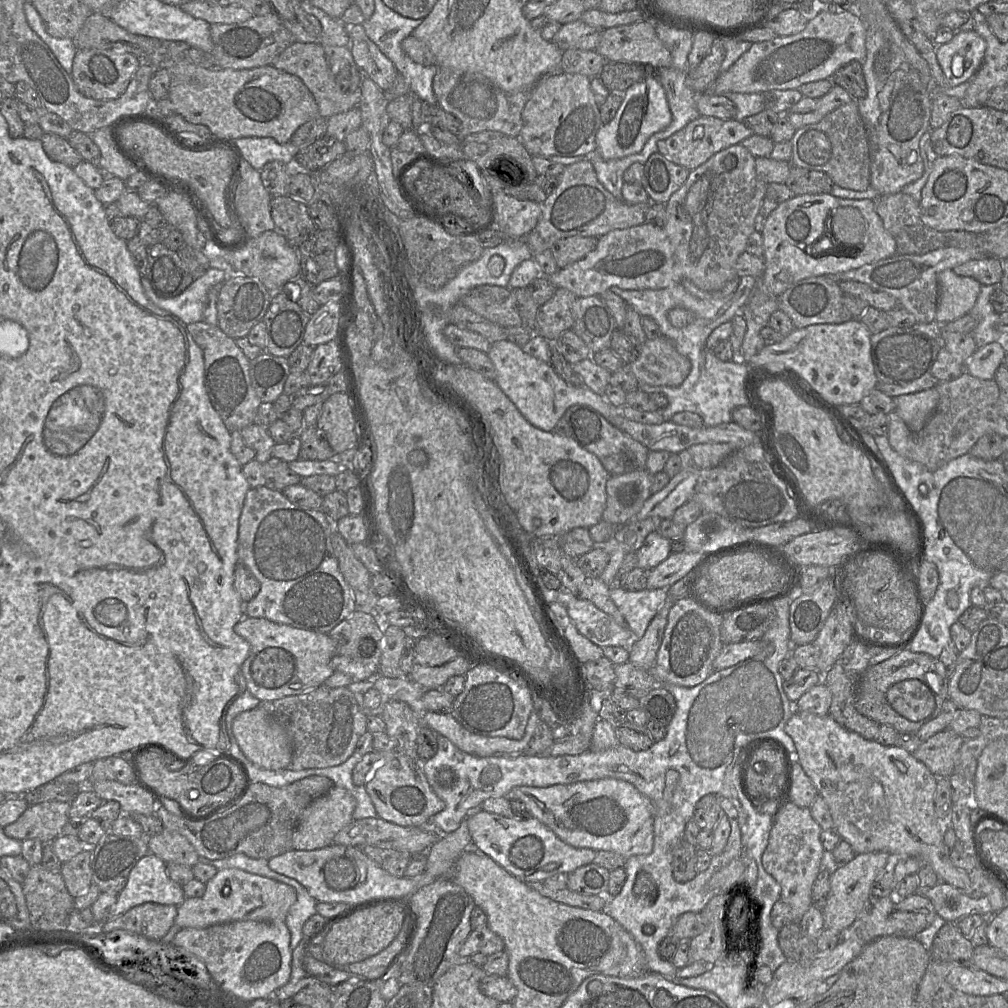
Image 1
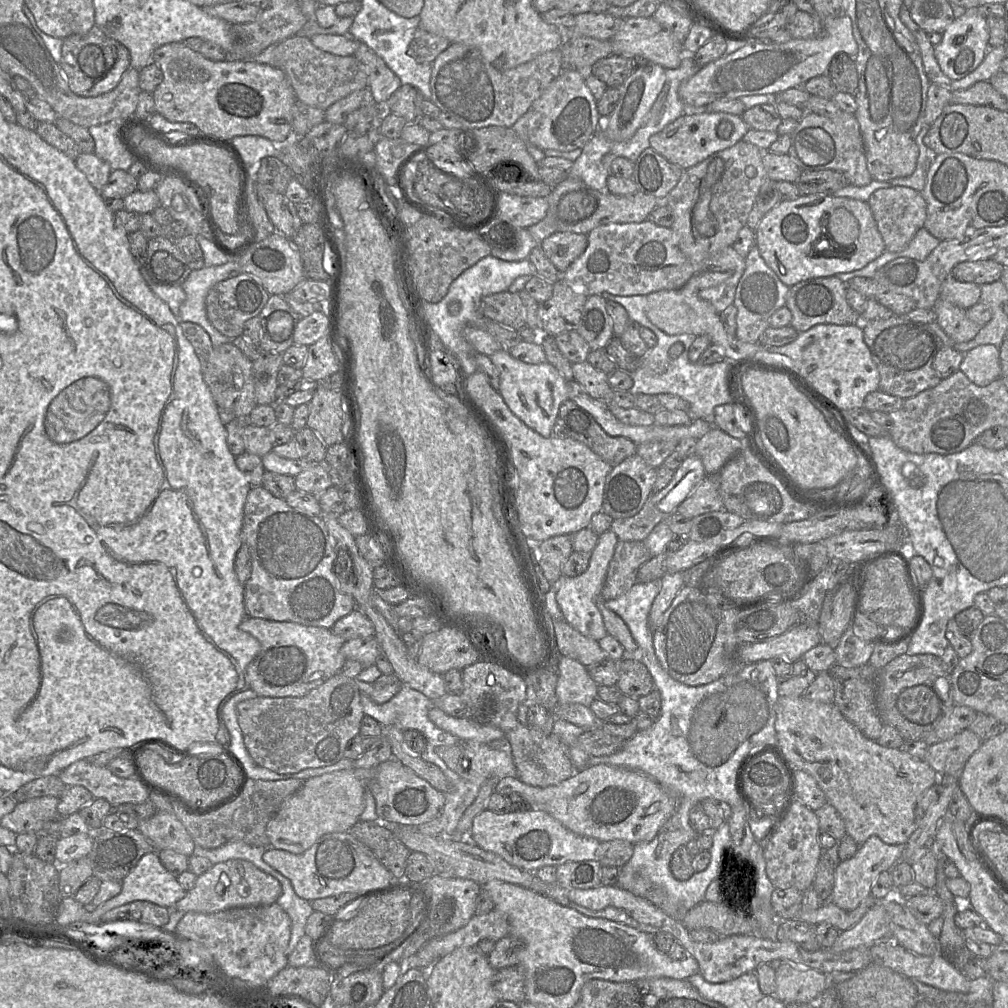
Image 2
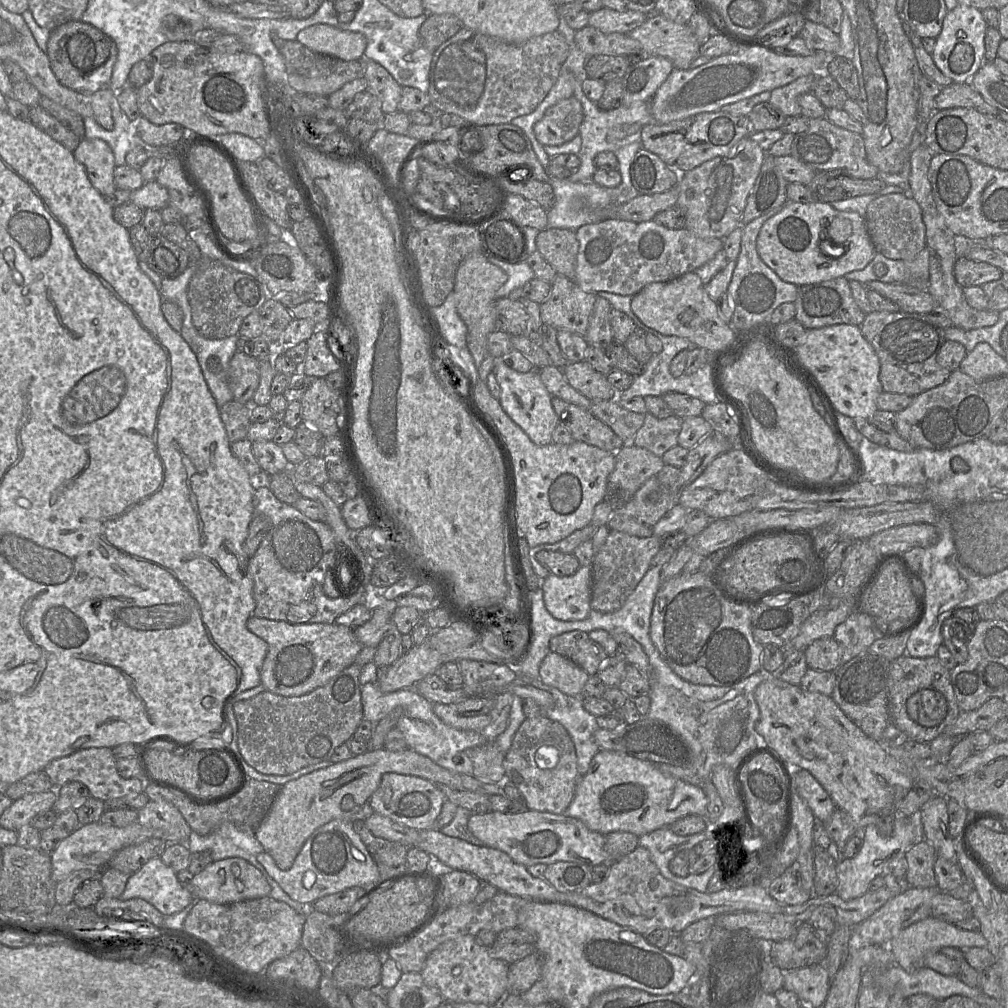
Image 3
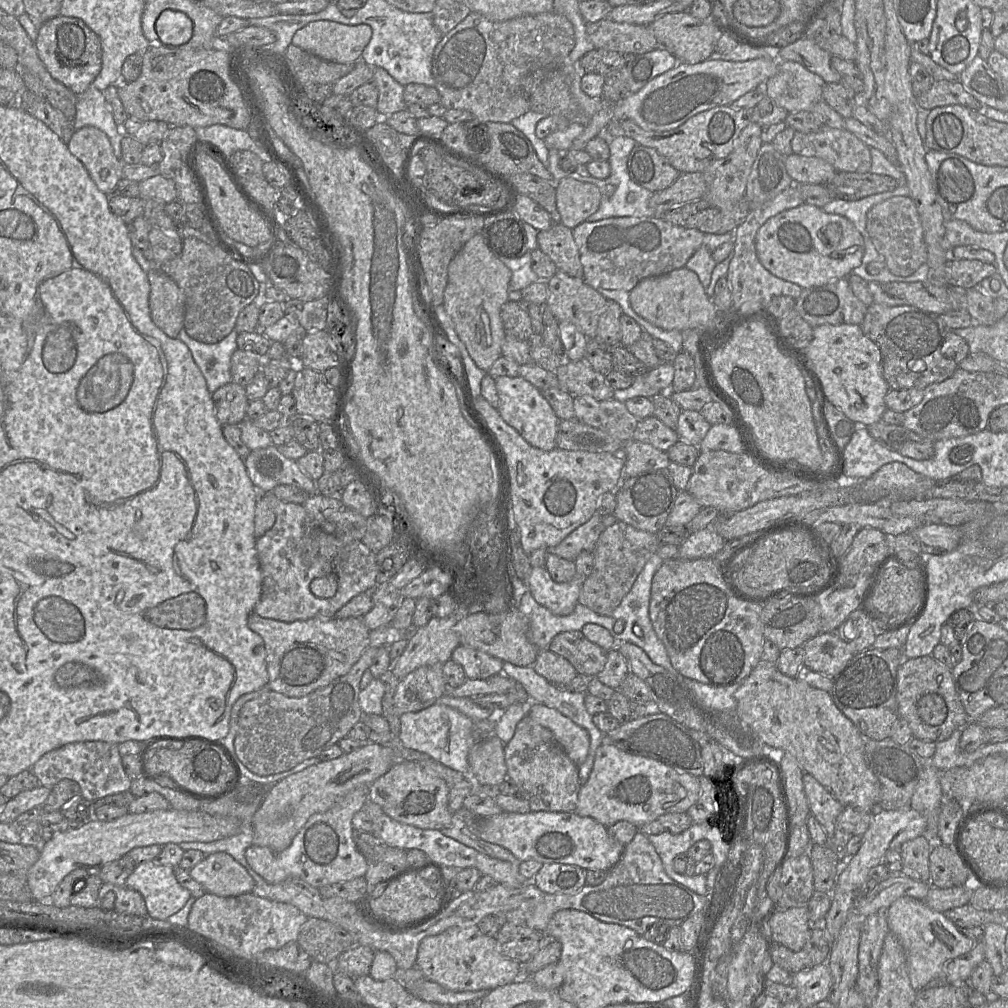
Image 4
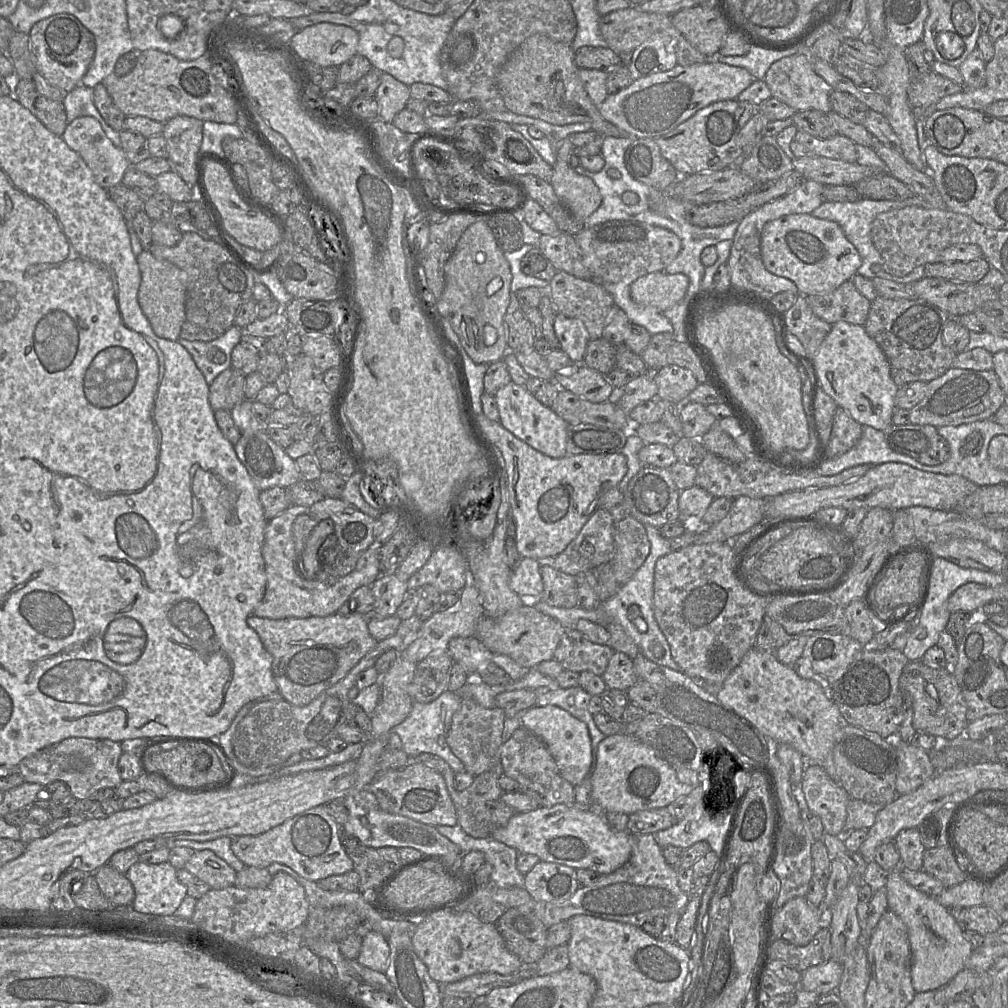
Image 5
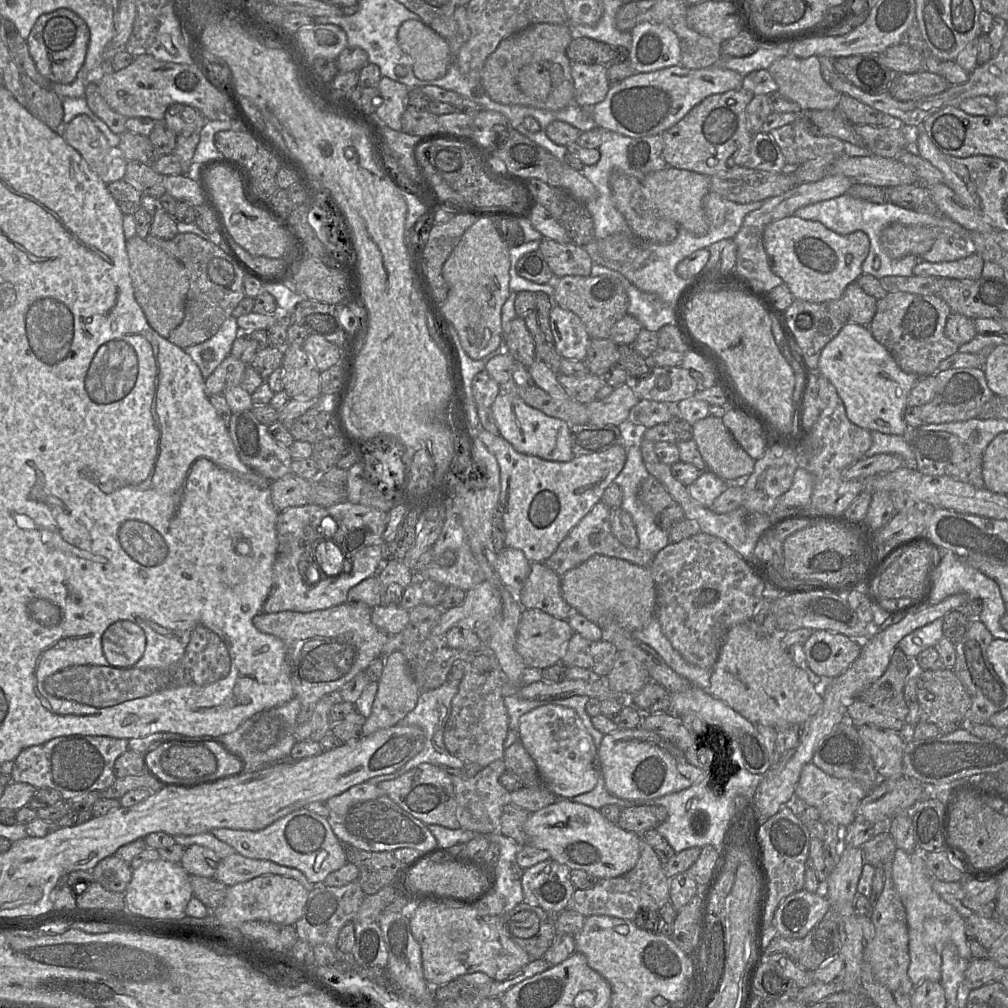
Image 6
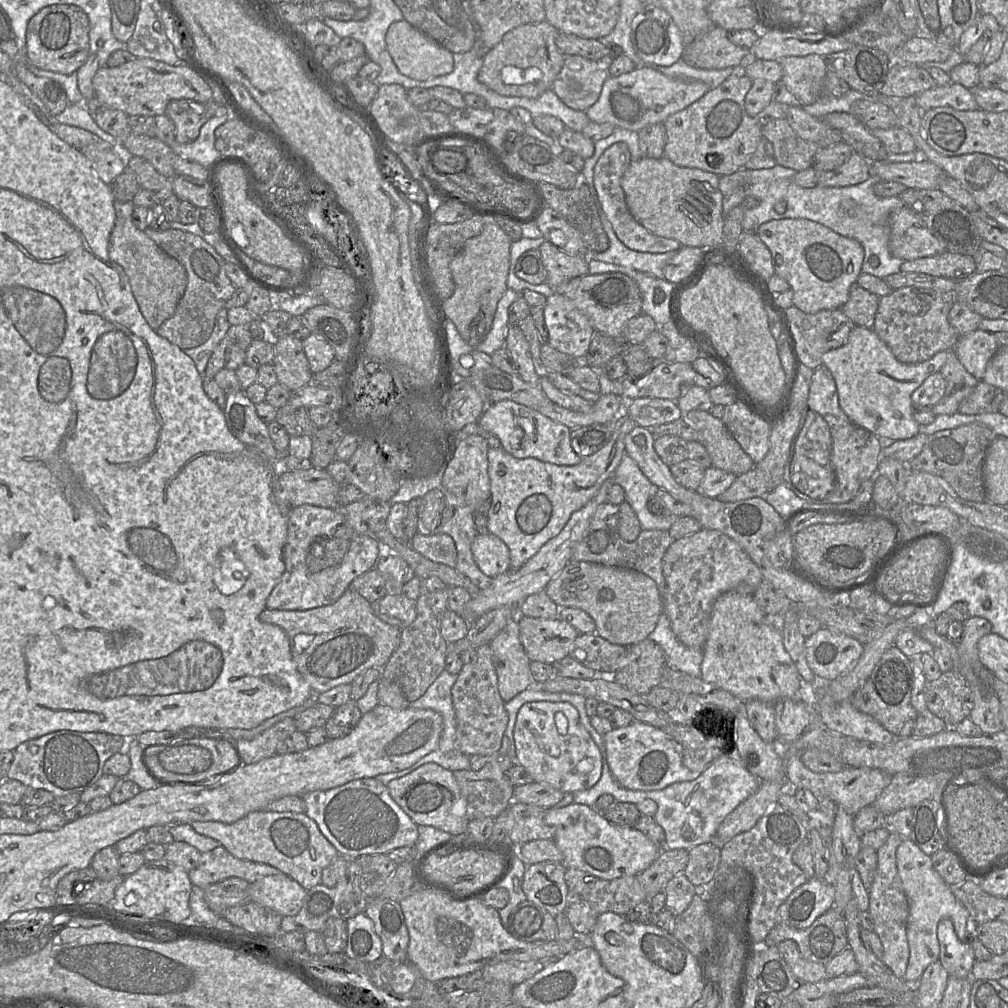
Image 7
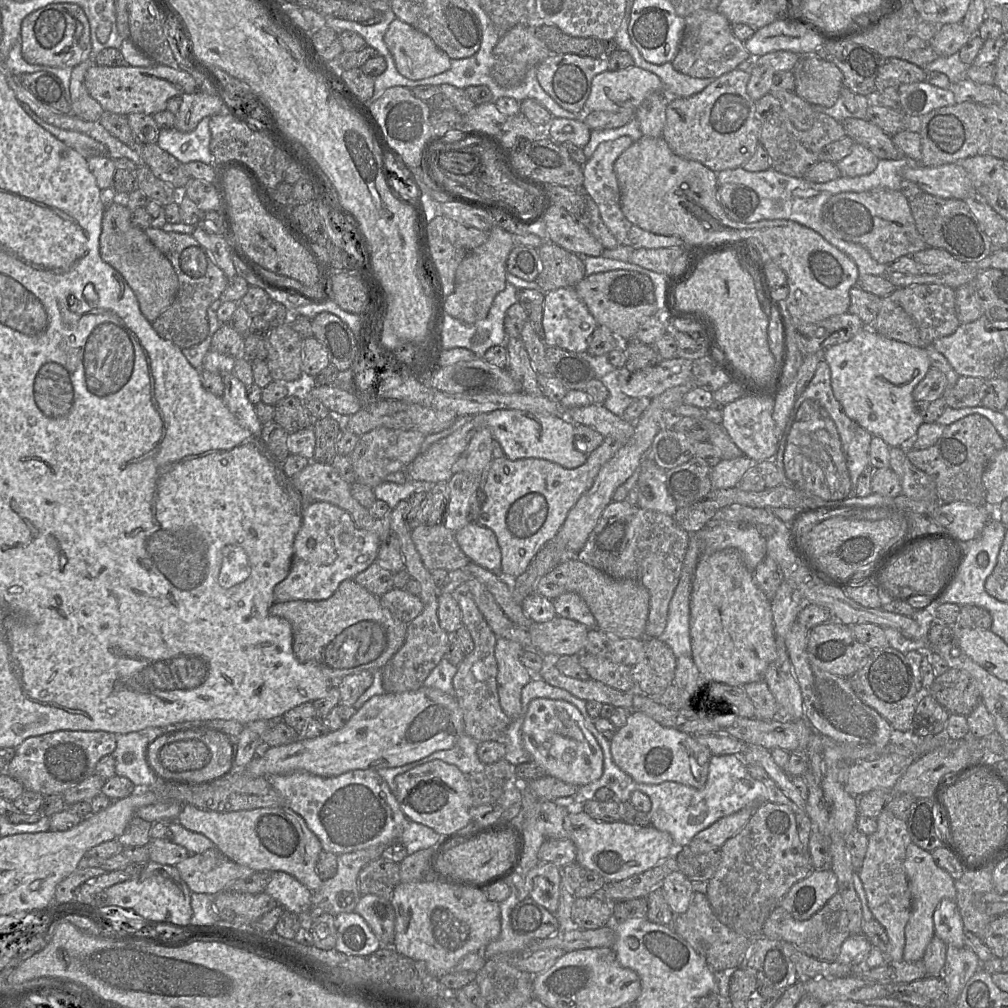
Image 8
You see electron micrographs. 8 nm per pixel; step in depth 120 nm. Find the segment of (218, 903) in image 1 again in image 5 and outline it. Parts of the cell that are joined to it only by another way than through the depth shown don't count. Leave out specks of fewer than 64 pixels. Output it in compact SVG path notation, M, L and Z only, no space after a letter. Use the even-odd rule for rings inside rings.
M197 850L184 868L207 883L212 889L234 885L237 872L211 850Z

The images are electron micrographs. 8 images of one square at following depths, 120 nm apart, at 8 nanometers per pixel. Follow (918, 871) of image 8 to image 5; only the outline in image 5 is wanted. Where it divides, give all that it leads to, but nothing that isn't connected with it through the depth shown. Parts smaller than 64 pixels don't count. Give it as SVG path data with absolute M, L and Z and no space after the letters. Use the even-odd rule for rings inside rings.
M902 867L889 872L886 894L888 909L895 913L907 928L911 951L911 979L915 992L937 991L941 989L958 972L966 967L967 961L974 949L966 939L965 932L957 923L955 912L907 883L902 877Z

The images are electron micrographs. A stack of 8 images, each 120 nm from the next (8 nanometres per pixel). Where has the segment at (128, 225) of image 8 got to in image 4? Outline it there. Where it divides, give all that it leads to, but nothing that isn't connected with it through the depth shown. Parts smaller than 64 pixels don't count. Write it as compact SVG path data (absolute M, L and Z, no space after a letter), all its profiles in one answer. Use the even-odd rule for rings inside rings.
M157 269L148 271L147 277L151 318L168 337L177 338L184 327L185 295L172 278Z

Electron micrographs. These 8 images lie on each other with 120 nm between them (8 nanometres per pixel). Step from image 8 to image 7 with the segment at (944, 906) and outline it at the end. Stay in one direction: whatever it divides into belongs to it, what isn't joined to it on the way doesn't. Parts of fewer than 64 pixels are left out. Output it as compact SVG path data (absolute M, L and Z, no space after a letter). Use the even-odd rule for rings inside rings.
M942 919L938 923L937 938L940 945L939 961L949 976L970 978L976 961L969 942L962 942L956 935L950 919Z

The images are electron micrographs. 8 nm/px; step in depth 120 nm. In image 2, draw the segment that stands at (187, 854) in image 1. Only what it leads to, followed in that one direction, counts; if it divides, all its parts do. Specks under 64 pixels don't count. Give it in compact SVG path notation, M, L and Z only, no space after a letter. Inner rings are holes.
M157 811L151 818L138 822L137 830L152 843L156 851L171 849L188 857L193 855L195 842L174 813Z

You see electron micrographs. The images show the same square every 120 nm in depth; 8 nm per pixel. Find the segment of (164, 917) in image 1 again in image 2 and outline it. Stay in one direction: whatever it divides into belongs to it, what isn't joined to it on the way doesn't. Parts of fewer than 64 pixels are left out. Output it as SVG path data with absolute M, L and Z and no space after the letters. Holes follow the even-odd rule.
M136 900L107 911L101 922L131 920L163 927L169 920L170 910L149 901Z

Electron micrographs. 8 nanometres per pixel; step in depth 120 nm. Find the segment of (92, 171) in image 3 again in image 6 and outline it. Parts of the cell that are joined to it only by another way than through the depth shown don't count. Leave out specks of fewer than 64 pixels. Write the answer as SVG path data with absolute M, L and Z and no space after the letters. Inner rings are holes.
M77 115L60 132L103 182L108 184L125 178L128 160L119 146L110 145L87 115Z

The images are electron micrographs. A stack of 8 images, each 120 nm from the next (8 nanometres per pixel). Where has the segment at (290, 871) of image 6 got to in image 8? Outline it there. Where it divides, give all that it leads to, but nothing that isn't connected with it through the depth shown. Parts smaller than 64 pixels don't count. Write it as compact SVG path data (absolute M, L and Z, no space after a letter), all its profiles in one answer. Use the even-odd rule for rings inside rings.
M216 847L191 854L175 866L191 892L210 896L227 889L234 881L257 872L232 861Z

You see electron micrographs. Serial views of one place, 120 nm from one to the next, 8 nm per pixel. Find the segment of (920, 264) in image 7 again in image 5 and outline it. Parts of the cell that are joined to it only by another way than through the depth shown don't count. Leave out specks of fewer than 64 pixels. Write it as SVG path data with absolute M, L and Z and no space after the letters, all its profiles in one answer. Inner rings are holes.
M984 258L969 262L935 262L925 265L925 277L953 282L979 283L991 266Z

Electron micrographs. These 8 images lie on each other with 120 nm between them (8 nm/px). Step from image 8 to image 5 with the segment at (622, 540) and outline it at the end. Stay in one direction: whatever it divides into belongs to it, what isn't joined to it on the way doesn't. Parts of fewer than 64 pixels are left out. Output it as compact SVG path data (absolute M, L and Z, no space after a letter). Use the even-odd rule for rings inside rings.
M599 507L581 528L578 535L558 555L537 560L539 566L550 566L563 573L576 576L588 570L594 570L601 564L608 563L615 554L613 523L608 510Z

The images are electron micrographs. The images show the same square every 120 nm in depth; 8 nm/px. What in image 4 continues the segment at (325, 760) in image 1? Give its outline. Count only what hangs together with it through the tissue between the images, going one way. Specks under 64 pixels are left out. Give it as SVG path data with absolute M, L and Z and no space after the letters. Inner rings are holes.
M367 647L347 674L304 697L293 698L269 690L260 697L246 702L239 714L238 729L234 739L239 761L256 775L269 776L290 770L306 759L318 757L324 750L346 738L353 726L361 721L363 711L359 705L360 681L377 656L378 650L377 647Z

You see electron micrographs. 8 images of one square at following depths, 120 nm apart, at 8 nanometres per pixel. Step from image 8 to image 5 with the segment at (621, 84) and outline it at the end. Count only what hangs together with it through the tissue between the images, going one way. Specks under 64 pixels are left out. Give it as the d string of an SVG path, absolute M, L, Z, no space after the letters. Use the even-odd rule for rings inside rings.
M714 60L704 63L681 66L664 72L653 73L632 81L632 83L615 94L609 94L598 108L601 116L612 123L631 138L655 139L673 130L689 119L700 109L722 100L737 99L738 95L749 87L755 78L742 67L731 66Z

